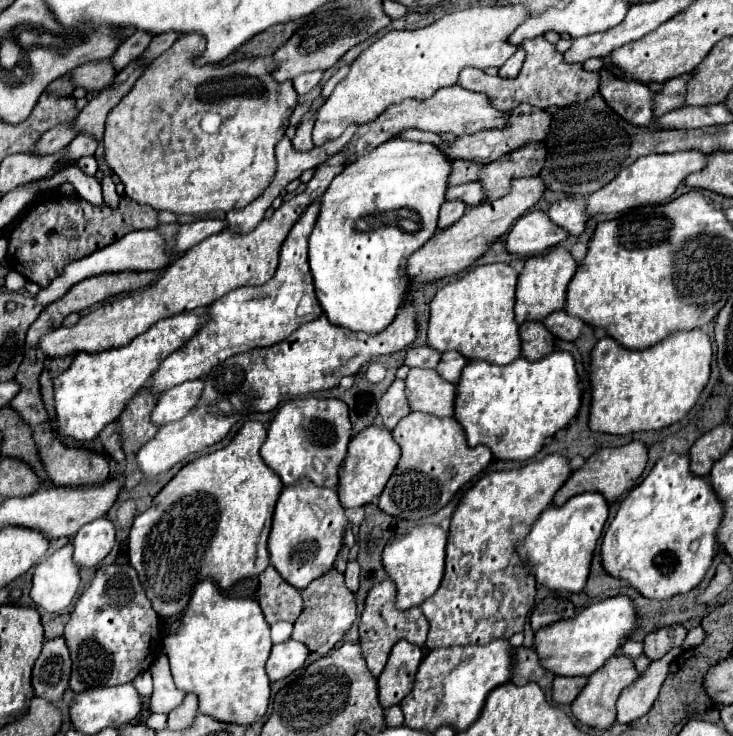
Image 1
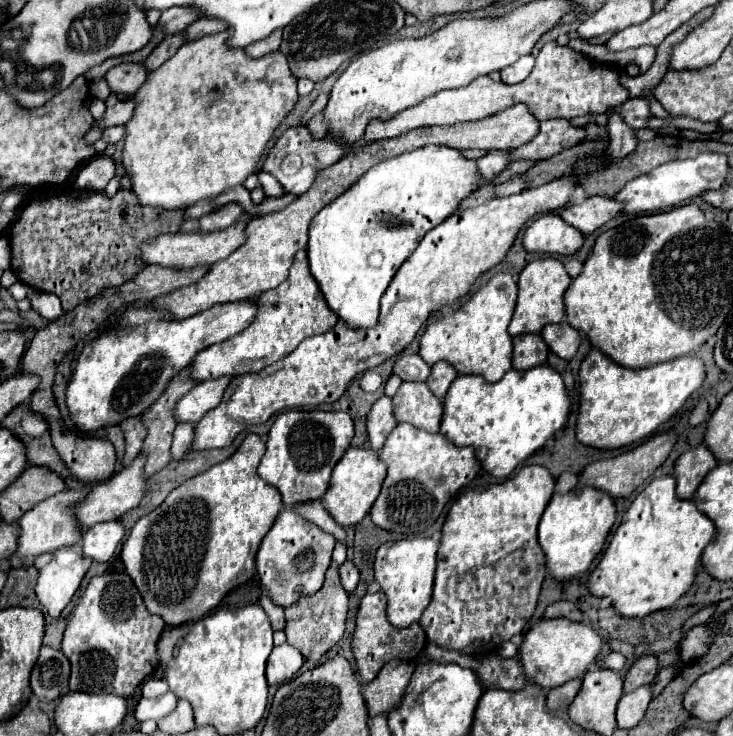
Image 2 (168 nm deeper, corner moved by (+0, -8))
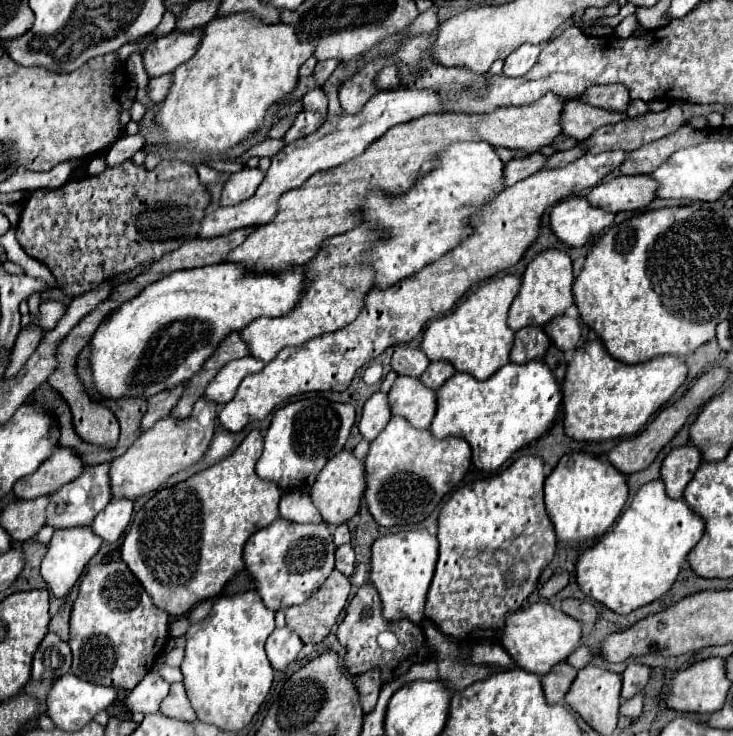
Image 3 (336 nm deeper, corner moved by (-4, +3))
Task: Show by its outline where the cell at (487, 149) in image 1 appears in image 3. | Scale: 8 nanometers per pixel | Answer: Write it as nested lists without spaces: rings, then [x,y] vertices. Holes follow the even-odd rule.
[[[568,101],[562,113],[562,131],[566,135],[572,135],[578,141],[588,139],[596,129],[610,125],[610,123],[620,123],[628,119],[626,113],[612,113],[604,111],[600,107],[588,105],[588,103],[578,103],[578,101]]]

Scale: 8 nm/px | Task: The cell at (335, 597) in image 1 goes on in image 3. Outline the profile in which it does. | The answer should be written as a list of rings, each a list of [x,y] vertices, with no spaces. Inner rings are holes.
[[[332,571],[324,585],[302,605],[286,609],[286,625],[304,643],[320,643],[336,625],[350,595],[350,581],[340,571]]]

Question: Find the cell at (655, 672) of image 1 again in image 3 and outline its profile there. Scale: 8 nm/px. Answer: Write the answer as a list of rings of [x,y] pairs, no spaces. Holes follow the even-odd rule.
[[[638,693],[638,695],[634,695],[632,699],[624,701],[624,703],[620,705],[620,715],[626,715],[626,717],[636,719],[636,717],[642,713],[642,699],[644,699],[644,693]]]

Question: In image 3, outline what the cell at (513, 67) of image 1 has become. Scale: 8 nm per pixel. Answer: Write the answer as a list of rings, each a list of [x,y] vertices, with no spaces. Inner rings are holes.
[[[520,45],[516,51],[512,51],[506,57],[504,75],[506,77],[520,77],[520,75],[528,73],[532,69],[532,65],[536,63],[538,53],[540,53],[540,47],[536,47],[536,45]]]

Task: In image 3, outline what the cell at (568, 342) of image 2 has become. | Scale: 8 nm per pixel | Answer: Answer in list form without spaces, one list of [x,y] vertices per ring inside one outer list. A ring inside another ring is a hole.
[[[558,315],[544,325],[544,331],[560,351],[570,351],[580,339],[580,325],[568,315]]]

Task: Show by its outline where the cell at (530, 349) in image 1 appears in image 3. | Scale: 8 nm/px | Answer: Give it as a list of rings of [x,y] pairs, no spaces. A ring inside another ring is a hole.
[[[524,327],[514,333],[514,347],[510,351],[510,361],[528,363],[534,359],[542,359],[548,347],[550,339],[542,327]]]

